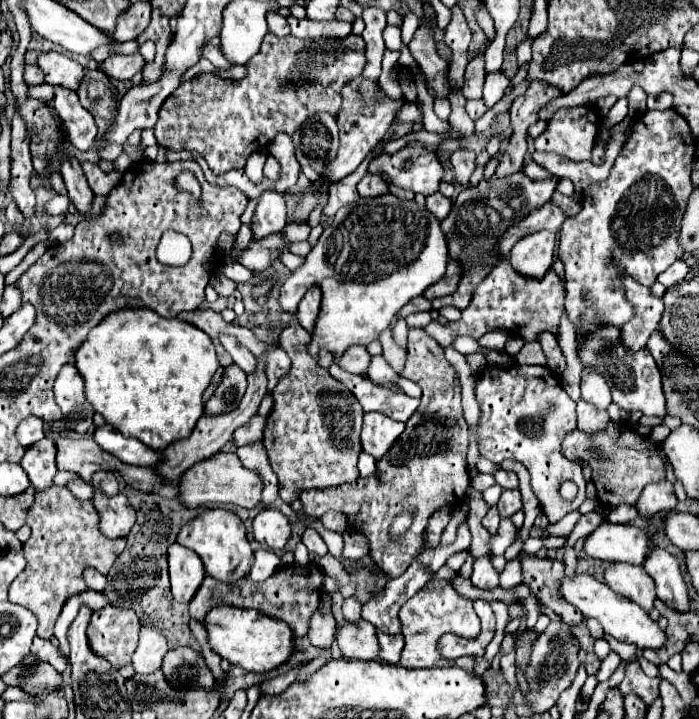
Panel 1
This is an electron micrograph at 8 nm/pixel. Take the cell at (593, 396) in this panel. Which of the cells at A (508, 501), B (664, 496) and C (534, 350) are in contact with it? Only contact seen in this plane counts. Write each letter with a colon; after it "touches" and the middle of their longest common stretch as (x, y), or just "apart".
A: apart
B: apart
C: apart

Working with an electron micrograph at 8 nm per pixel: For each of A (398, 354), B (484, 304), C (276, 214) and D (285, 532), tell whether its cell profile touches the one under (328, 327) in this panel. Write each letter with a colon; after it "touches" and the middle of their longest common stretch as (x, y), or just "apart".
A: touches (382, 331)
B: apart
C: apart
D: apart

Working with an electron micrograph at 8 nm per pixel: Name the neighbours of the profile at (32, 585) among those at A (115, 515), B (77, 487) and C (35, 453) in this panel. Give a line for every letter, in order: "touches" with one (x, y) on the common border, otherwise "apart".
A: touches (98, 524)
B: touches (76, 495)
C: touches (44, 489)

